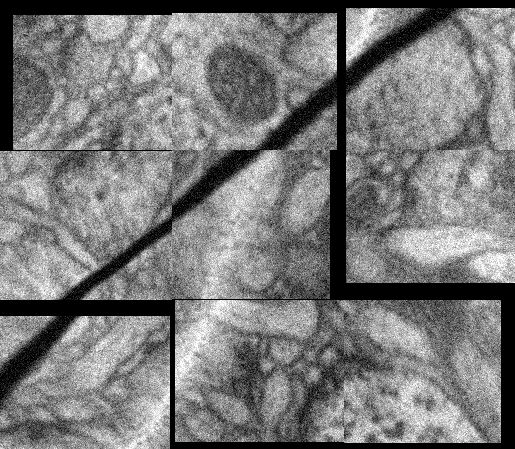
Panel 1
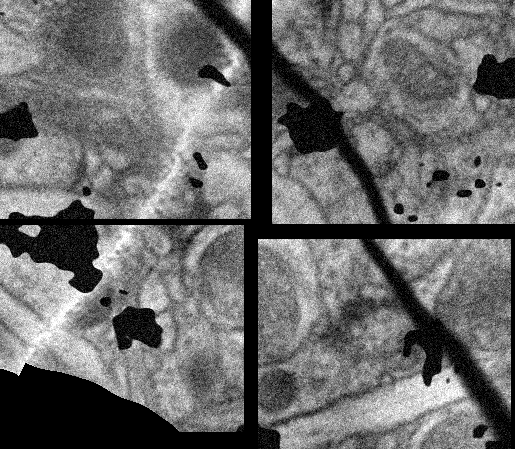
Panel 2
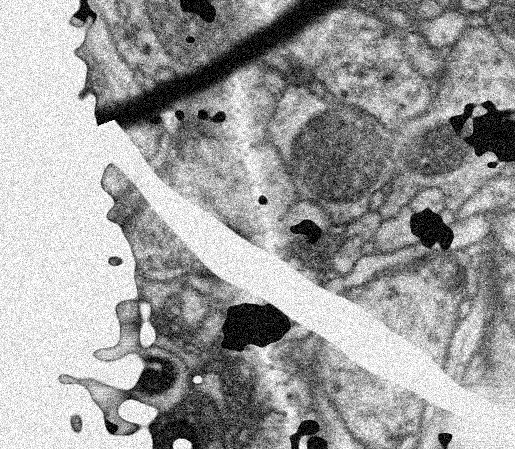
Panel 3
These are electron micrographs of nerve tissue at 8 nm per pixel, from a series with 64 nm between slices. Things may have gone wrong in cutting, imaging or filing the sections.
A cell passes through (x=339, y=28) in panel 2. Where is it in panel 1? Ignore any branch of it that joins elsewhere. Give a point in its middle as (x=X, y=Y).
(x=234, y=411)

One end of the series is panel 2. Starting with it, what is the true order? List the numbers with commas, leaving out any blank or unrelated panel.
2, 3, 1

